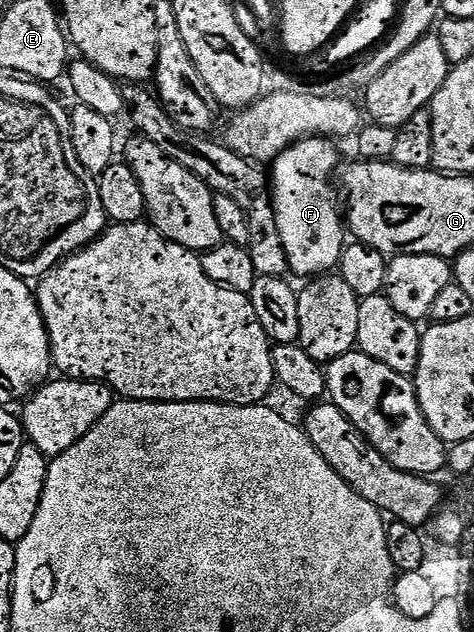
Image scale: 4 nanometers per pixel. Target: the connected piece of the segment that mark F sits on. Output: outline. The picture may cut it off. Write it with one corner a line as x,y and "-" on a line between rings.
322,135
305,137
295,145
287,148
281,156
276,157
269,177
273,182
273,200
275,202
275,218
281,235
283,246
287,251
287,264
304,279
320,278
324,274
340,268
343,253
349,246
349,228
345,220
344,210
339,210
339,201
335,198
335,189
331,186
331,176
339,165
339,149
334,140

